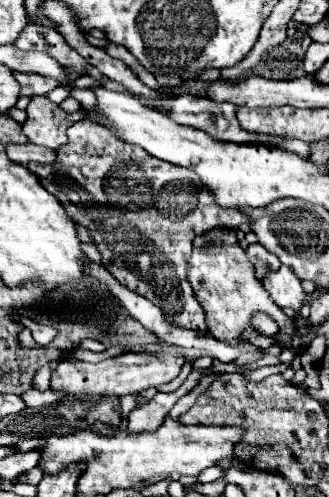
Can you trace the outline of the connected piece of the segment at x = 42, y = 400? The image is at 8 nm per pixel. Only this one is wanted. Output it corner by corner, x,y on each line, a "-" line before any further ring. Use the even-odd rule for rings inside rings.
31,388
24,392
21,397
28,407
36,408
59,403
64,397
64,394
61,392
54,392
50,389
39,391

